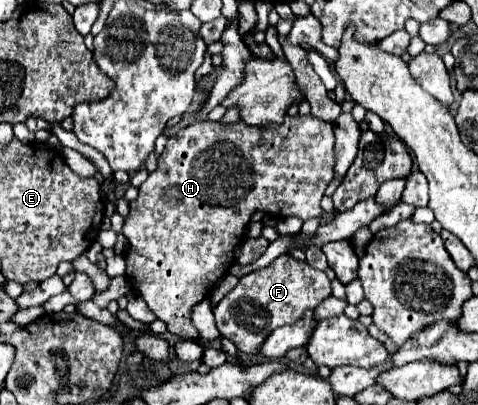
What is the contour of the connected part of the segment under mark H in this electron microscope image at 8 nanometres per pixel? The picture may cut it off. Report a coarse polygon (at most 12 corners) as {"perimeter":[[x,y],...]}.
{"perimeter":[[194,122],[124,222],[126,276],[168,332],[254,212],[316,218],[334,128]]}

